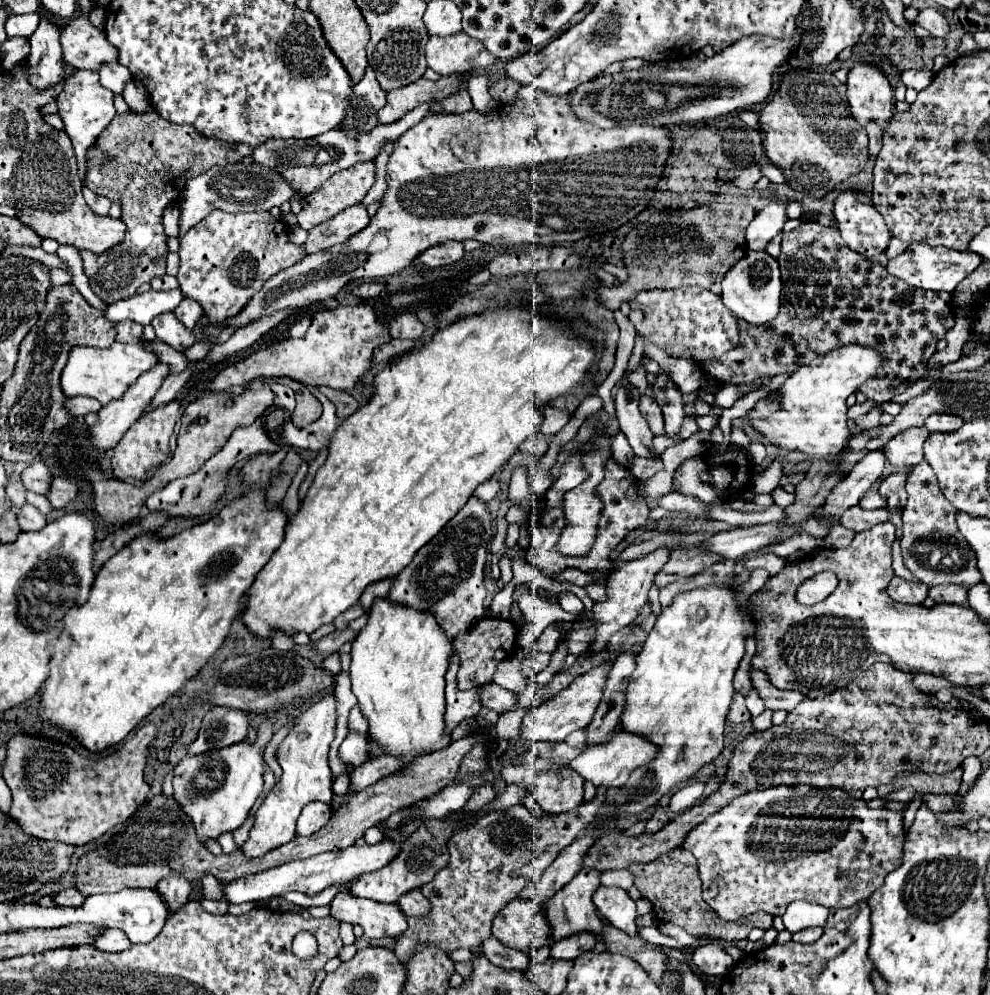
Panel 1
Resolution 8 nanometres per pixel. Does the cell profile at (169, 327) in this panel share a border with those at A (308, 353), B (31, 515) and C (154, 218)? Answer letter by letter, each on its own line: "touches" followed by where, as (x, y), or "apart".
A: apart
B: apart
C: apart

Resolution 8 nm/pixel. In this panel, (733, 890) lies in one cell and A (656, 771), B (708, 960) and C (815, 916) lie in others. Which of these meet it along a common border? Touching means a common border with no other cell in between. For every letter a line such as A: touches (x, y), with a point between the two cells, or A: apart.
A: apart
B: apart
C: touches (806, 900)

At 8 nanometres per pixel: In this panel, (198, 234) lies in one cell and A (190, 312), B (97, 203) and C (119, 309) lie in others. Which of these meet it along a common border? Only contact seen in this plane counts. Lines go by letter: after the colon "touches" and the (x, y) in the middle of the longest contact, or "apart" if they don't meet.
A: touches (197, 303)
B: apart
C: touches (181, 291)

